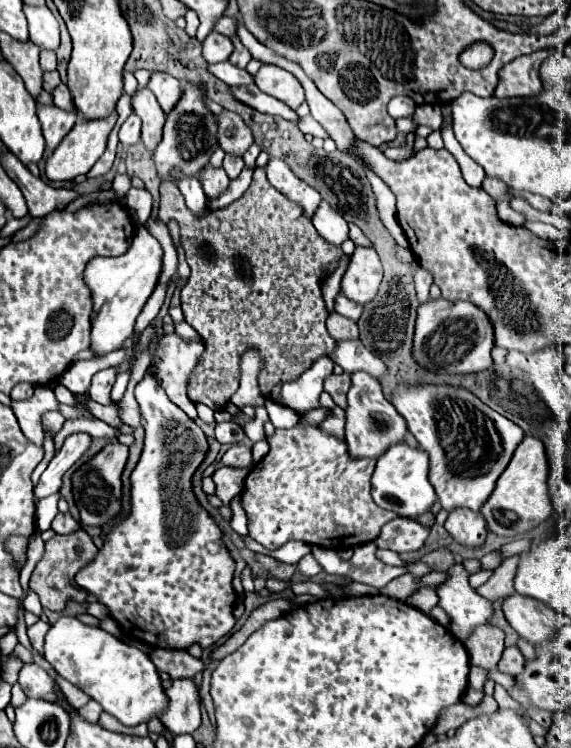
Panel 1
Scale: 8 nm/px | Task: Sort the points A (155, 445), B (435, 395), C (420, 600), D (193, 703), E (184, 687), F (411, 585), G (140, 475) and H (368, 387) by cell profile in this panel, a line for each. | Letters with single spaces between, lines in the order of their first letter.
A G
B
C
D E
F
H

